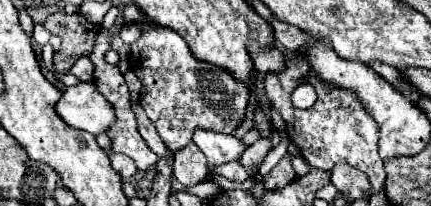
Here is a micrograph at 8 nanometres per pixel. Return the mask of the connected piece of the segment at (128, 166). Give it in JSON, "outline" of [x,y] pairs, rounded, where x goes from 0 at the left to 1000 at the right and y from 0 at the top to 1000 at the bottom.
{"outline":[[[258,743],[253,772],[258,772],[258,811],[262,811],[285,869],[304,869],[304,859],[318,840],[313,791],[309,791],[299,762],[285,762],[285,752],[276,752],[276,743]]]}

